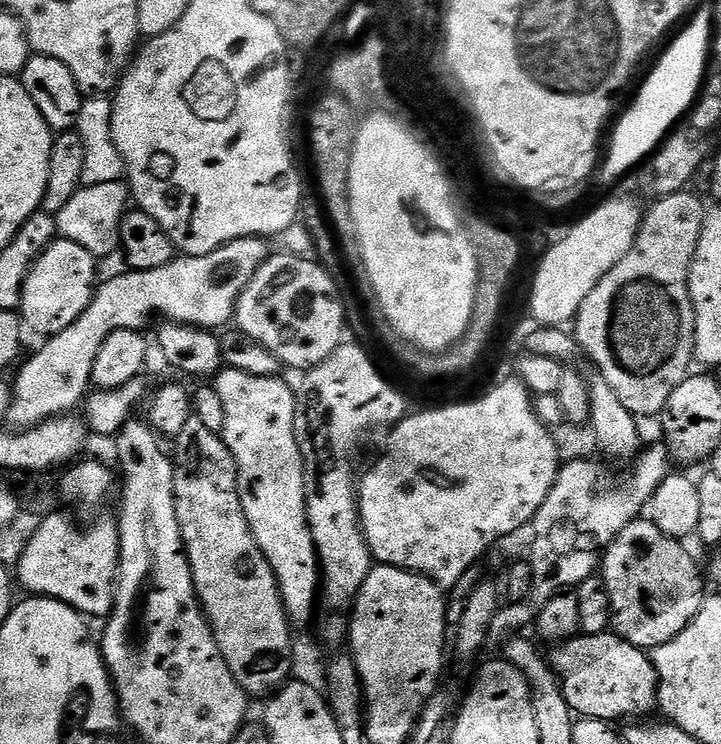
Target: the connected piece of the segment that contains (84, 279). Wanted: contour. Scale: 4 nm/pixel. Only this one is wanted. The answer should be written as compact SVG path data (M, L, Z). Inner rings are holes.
M61 238L53 240L32 264L22 286L22 302L18 311L25 329L29 333L37 332L40 338L47 338L66 330L70 322L78 322L98 287L96 266L98 260L85 247Z

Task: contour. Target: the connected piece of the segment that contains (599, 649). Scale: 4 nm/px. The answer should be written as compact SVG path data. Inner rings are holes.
M612 630L593 636L577 634L553 648L556 649L550 652L550 663L560 677L562 694L577 717L615 722L644 718L647 712L657 711L656 668L645 649L635 648Z

